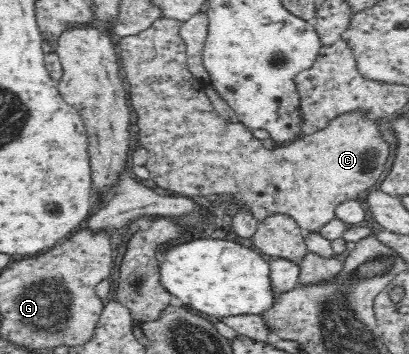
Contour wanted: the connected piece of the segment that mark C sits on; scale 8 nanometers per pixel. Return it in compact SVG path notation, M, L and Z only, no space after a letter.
M158 18L148 29L144 29L144 31L136 35L115 40L120 64L124 68L124 73L126 73L126 81L130 83L129 105L131 105L132 110L136 111L137 115L135 126L139 128L138 145L148 150L148 161L145 163L145 167L149 171L149 179L152 179L158 187L170 189L170 191L176 191L176 193L182 193L182 195L192 195L192 197L194 197L194 195L224 195L224 197L230 195L230 197L234 197L234 203L237 205L238 210L245 209L245 211L249 211L260 223L266 218L272 217L272 215L285 215L296 221L297 225L305 233L318 232L325 224L335 219L335 210L342 203L349 200L360 199L364 193L375 189L376 183L380 181L380 175L384 173L384 163L388 161L388 155L390 155L390 147L384 142L384 139L382 139L378 120L366 120L364 114L362 114L360 110L356 110L355 112L338 116L324 129L316 133L305 134L291 143L280 145L275 149L268 149L262 144L261 139L254 137L249 127L246 127L246 125L240 122L226 122L224 118L214 110L212 102L210 102L204 91L204 81L198 81L198 78L194 77L187 68L186 44L179 34L182 24L183 23L178 20Z

